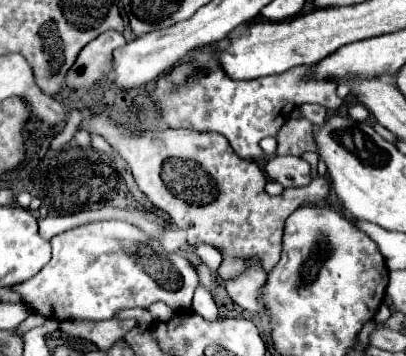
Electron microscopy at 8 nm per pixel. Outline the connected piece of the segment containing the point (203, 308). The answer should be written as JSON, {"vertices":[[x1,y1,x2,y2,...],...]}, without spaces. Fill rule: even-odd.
{"vertices":[[199,285,199,289,195,291,195,297,193,297,191,307,193,307,195,313,199,313,207,321,215,321,219,317,219,311,215,307,215,301,213,301,211,293,203,285]]}

